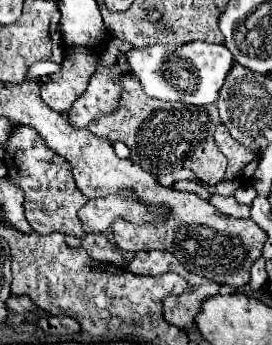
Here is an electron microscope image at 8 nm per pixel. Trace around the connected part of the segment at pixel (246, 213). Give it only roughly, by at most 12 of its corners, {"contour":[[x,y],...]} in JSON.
{"contour":[[214,194],[210,202],[226,216],[250,218],[250,206],[234,196]]}

